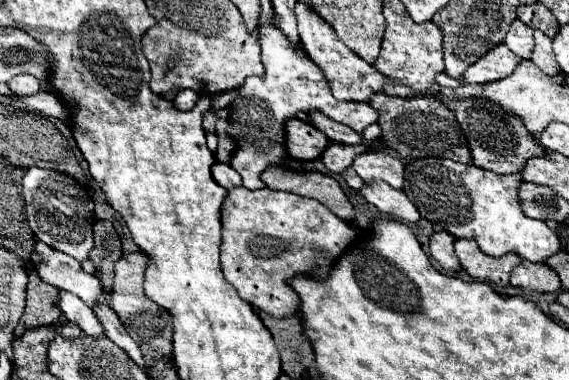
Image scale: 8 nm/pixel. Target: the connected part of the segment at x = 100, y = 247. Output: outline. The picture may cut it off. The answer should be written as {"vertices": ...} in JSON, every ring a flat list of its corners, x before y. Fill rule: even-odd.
{"vertices":[[97,221,93,225,93,237,95,237,95,247,91,251,91,261,97,267,97,277,103,285,103,289,109,293,113,289,113,269,115,263,121,259,121,239,113,227,111,221]]}

